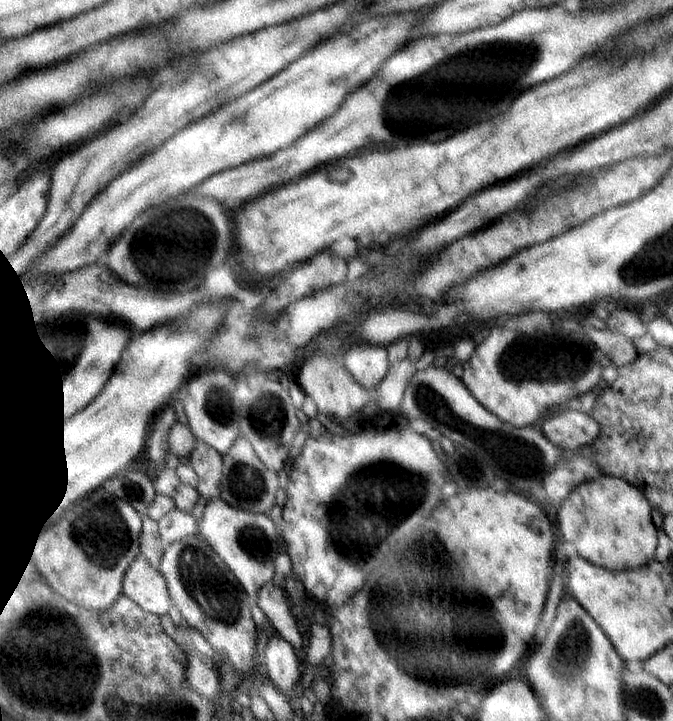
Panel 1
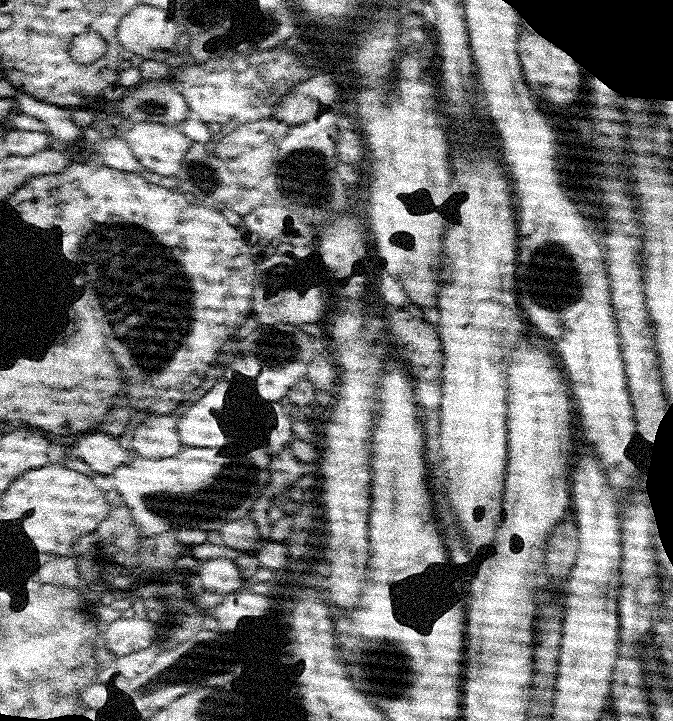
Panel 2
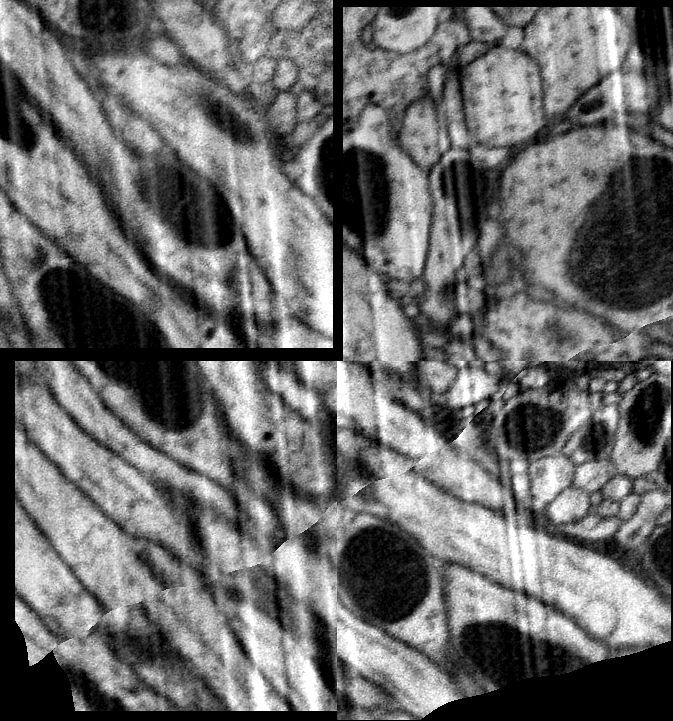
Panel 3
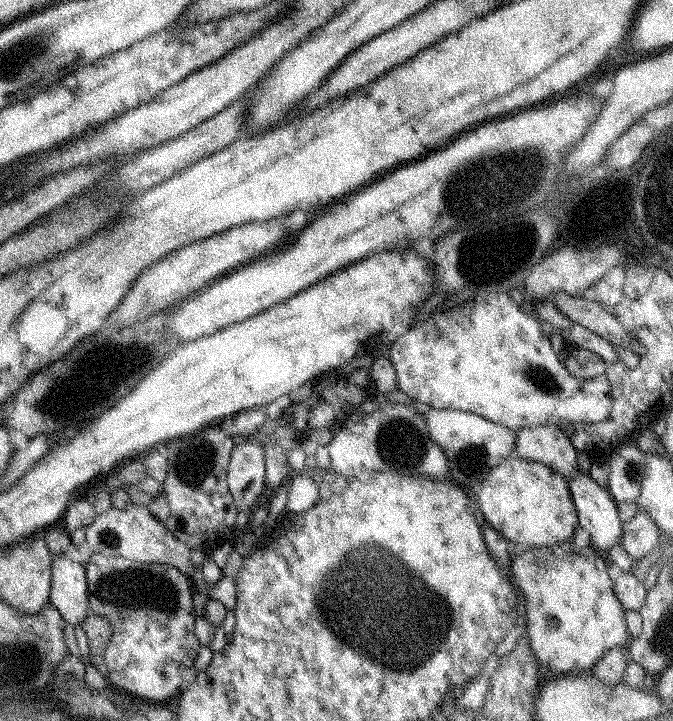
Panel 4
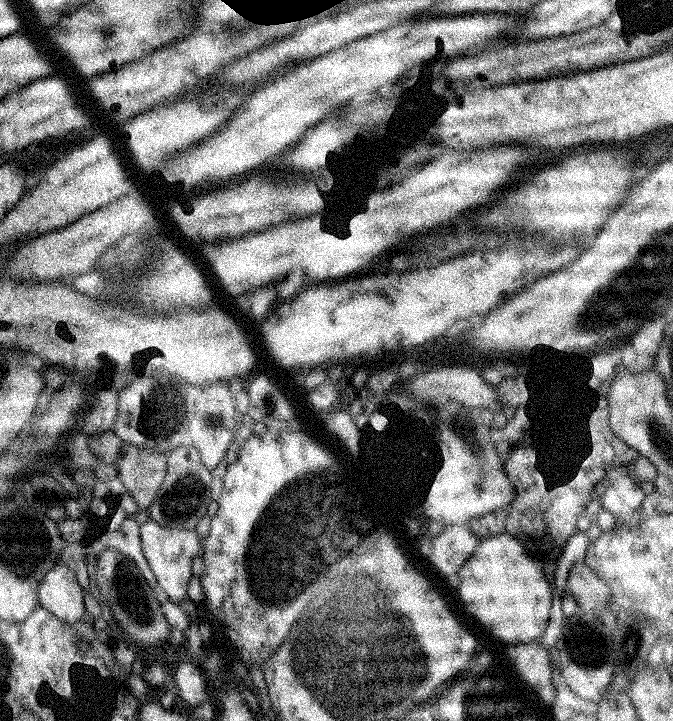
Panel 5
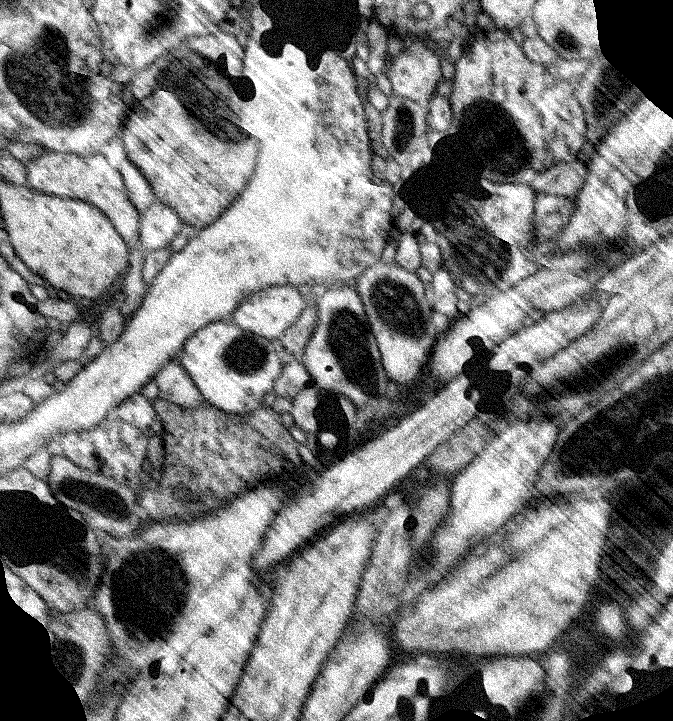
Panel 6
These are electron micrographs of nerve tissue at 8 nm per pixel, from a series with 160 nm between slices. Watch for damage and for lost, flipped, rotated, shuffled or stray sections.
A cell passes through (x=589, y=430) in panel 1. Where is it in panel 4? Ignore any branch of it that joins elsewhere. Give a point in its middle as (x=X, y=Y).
(x=547, y=444)

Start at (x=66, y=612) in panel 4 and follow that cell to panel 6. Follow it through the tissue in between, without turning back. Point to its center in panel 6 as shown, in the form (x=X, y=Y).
(x=509, y=0)

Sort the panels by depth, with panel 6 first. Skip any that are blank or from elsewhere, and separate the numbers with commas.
6, 2, 5, 1, 3, 4

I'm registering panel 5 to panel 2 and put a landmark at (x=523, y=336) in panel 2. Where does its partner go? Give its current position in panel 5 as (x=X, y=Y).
(x=238, y=172)

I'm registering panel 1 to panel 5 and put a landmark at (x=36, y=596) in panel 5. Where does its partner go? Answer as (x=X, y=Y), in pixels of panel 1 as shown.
(x=115, y=582)

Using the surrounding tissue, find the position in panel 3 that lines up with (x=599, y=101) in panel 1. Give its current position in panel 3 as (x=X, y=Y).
(x=90, y=212)

